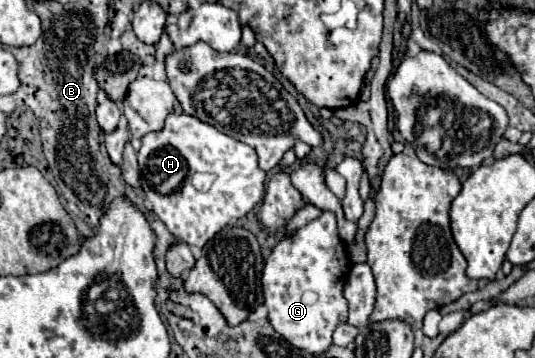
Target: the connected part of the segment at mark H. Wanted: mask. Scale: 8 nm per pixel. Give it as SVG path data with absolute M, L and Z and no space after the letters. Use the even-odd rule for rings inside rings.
M182 110L172 112L166 118L166 124L162 130L148 132L142 138L142 148L138 150L138 162L140 162L142 190L146 194L146 202L152 204L152 212L166 224L166 228L178 240L184 240L190 246L202 248L230 220L242 218L244 214L252 212L264 198L266 172L260 170L260 166L258 166L256 150L220 130L216 130L214 126L208 126L206 122L200 122L198 118L184 114ZM194 172L212 172L218 176L218 180L214 180L214 184L208 192L198 192L192 186Z

